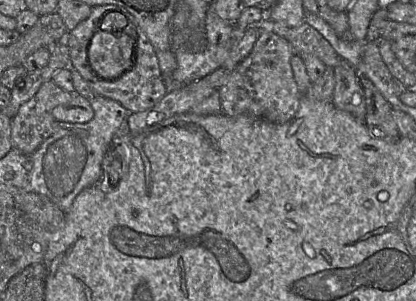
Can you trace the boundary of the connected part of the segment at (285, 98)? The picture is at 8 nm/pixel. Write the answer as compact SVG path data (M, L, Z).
M258 31L250 54L232 71L218 91L222 111L228 116L251 116L271 123L284 124L296 115L302 92L294 79L291 58L293 47L272 31Z

